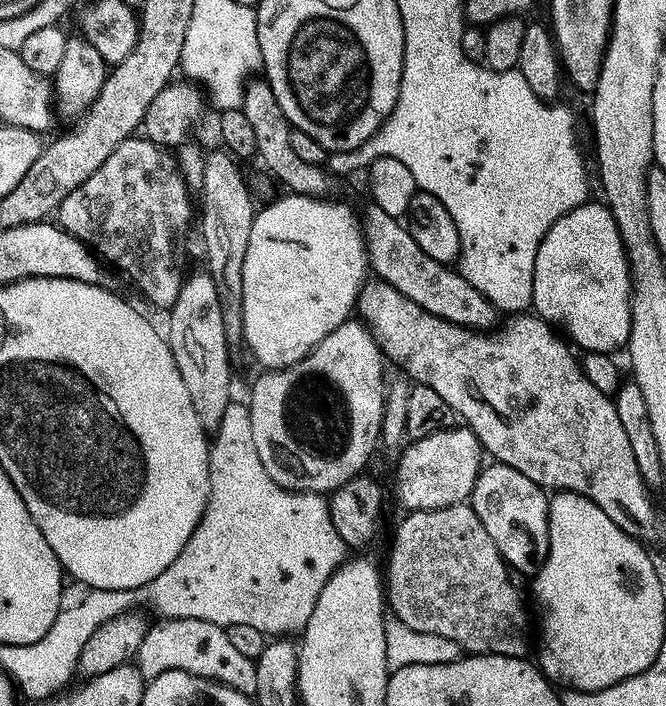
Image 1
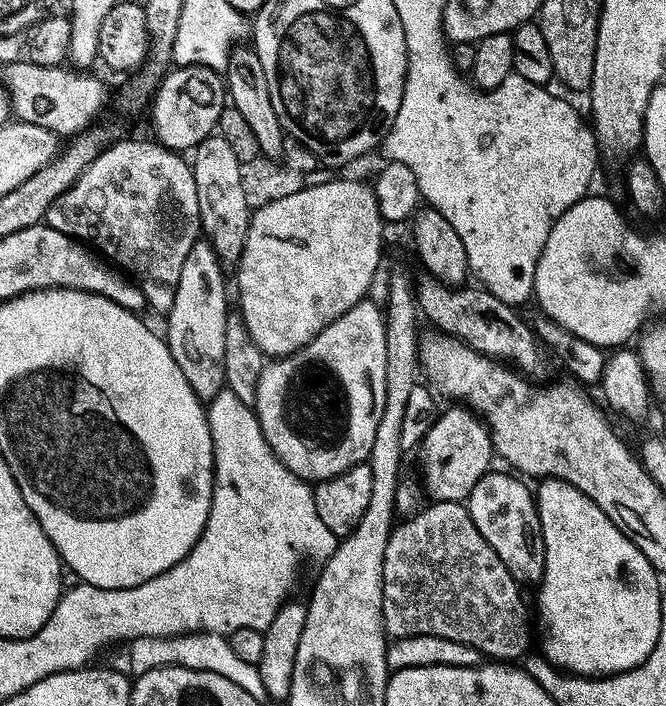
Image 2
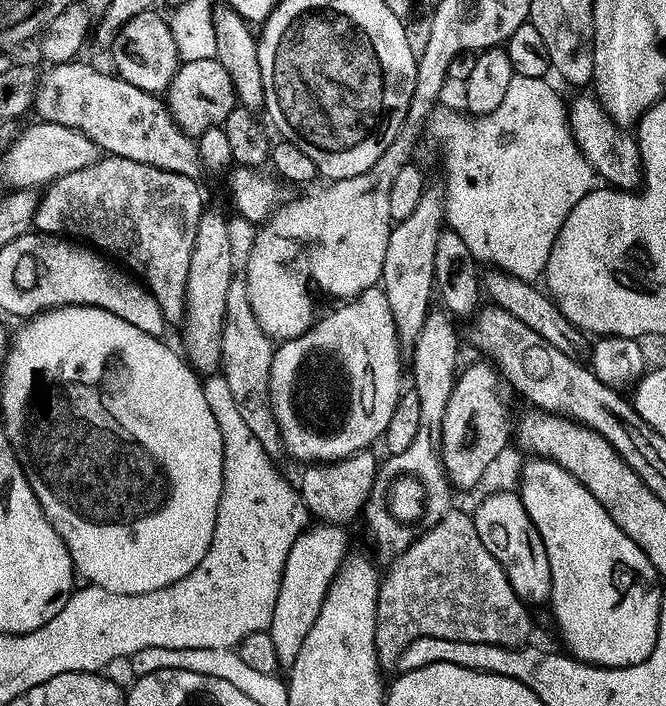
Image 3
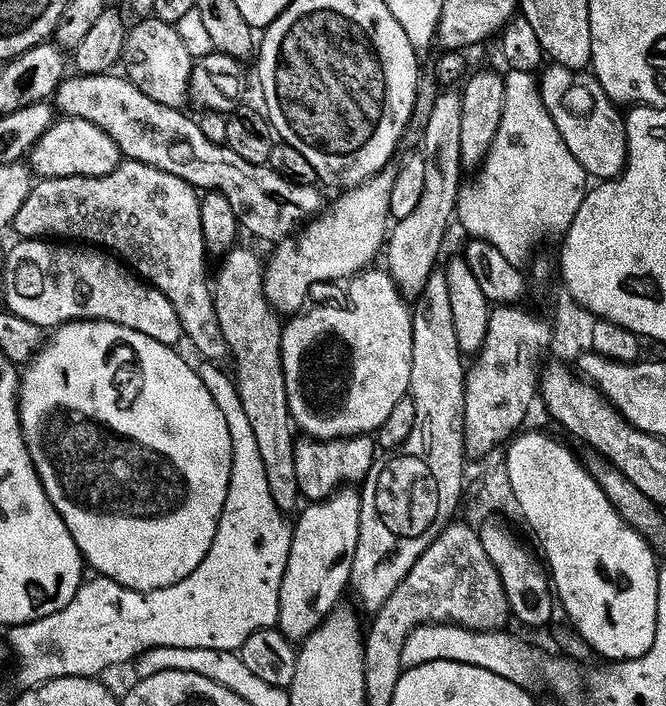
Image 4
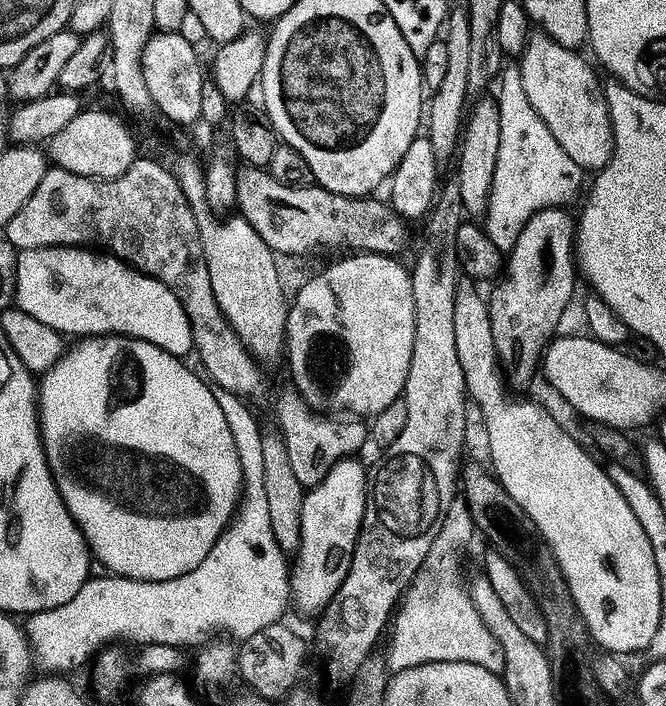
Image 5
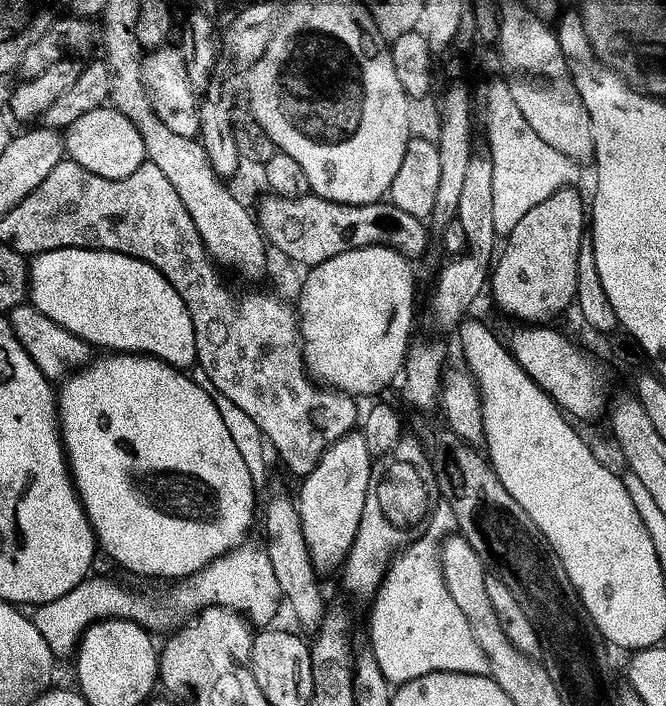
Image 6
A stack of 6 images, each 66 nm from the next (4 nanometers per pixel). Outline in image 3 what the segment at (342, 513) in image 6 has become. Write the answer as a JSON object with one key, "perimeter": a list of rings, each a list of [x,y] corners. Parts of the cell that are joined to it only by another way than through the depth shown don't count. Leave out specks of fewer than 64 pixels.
{"perimeter":[[[316,522],[313,528],[305,527],[290,546],[290,554],[282,570],[278,598],[274,602],[274,614],[266,629],[270,642],[274,642],[276,662],[281,669],[294,666],[294,658],[298,658],[298,650],[302,650],[302,641],[306,639],[306,634],[310,634],[314,618],[318,618],[326,590],[349,551],[348,536],[344,531],[338,524]]]}

